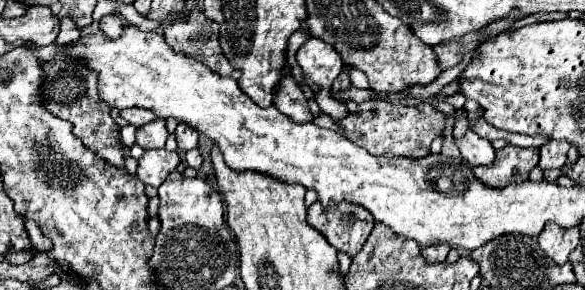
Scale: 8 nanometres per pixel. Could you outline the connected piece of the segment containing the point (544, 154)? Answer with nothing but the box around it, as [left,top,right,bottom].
[539,139,569,171]

